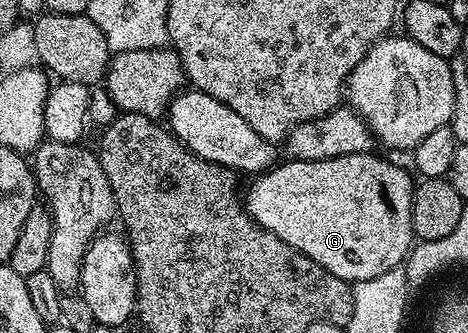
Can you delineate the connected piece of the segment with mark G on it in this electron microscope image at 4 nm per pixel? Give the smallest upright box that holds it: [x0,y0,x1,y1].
[245,151,413,282]

